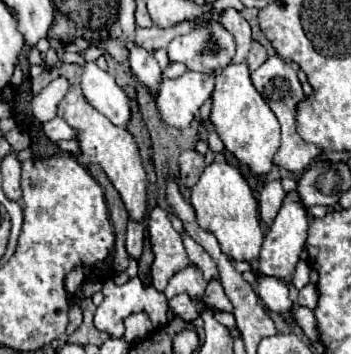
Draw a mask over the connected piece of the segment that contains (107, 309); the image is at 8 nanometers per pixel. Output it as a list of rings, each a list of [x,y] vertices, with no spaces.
[[[138,276],[131,278],[127,284],[123,286],[115,286],[113,280],[107,280],[103,284],[103,294],[105,294],[105,300],[103,304],[97,308],[97,314],[95,314],[95,328],[101,330],[101,332],[107,332],[115,338],[119,338],[123,334],[123,320],[132,313],[147,312],[153,326],[155,328],[161,328],[167,324],[167,312],[169,312],[169,306],[167,306],[167,298],[163,292],[157,292],[153,286],[143,286],[143,282]]]

